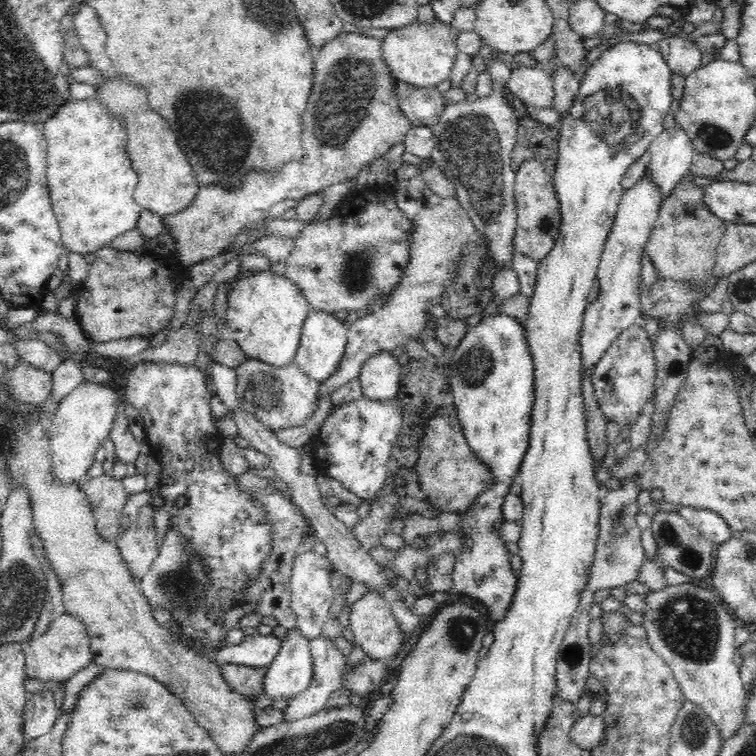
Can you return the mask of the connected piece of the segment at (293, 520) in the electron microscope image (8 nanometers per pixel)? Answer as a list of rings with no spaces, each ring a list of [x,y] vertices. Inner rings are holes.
[[[252,488],[252,496],[267,502],[269,516],[271,516],[271,520],[275,524],[275,535],[273,536],[274,554],[270,556],[270,560],[265,564],[263,573],[259,576],[257,583],[251,586],[253,589],[249,592],[251,594],[250,603],[259,601],[259,605],[254,611],[261,613],[263,616],[274,616],[280,625],[287,628],[288,631],[293,631],[297,629],[298,619],[291,609],[291,574],[296,560],[296,547],[300,543],[300,538],[305,535],[304,526],[306,526],[306,521],[304,522],[301,511],[298,512],[290,502],[284,500],[284,497],[287,497],[286,493],[280,496],[280,492],[274,492],[274,488],[268,488],[268,490],[270,492],[264,492],[264,494],[260,492],[258,494]]]

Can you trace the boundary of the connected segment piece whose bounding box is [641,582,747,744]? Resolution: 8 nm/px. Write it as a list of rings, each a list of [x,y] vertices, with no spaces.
[[[696,582],[666,585],[660,590],[650,590],[643,596],[646,606],[641,626],[646,629],[647,641],[652,650],[672,669],[685,698],[699,704],[712,717],[720,731],[720,743],[726,743],[741,727],[747,696],[740,667],[734,663],[737,660],[734,636],[739,619],[727,611],[725,603],[714,589],[699,587]]]

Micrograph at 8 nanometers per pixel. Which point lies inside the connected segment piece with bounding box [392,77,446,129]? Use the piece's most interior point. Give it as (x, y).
(422, 106)

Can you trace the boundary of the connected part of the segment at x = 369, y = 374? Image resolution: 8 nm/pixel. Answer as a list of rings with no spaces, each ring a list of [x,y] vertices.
[[[395,354],[374,356],[361,370],[359,379],[363,388],[363,399],[372,401],[394,401],[401,387],[401,369]]]

